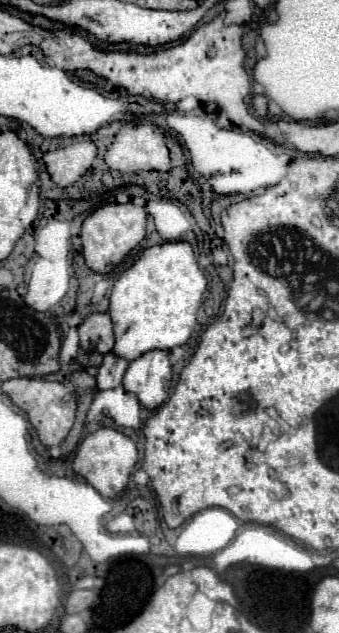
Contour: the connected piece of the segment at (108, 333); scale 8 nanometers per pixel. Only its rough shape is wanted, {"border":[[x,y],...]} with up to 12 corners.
{"border":[[92,312],[80,324],[84,350],[114,348],[108,312]]}

